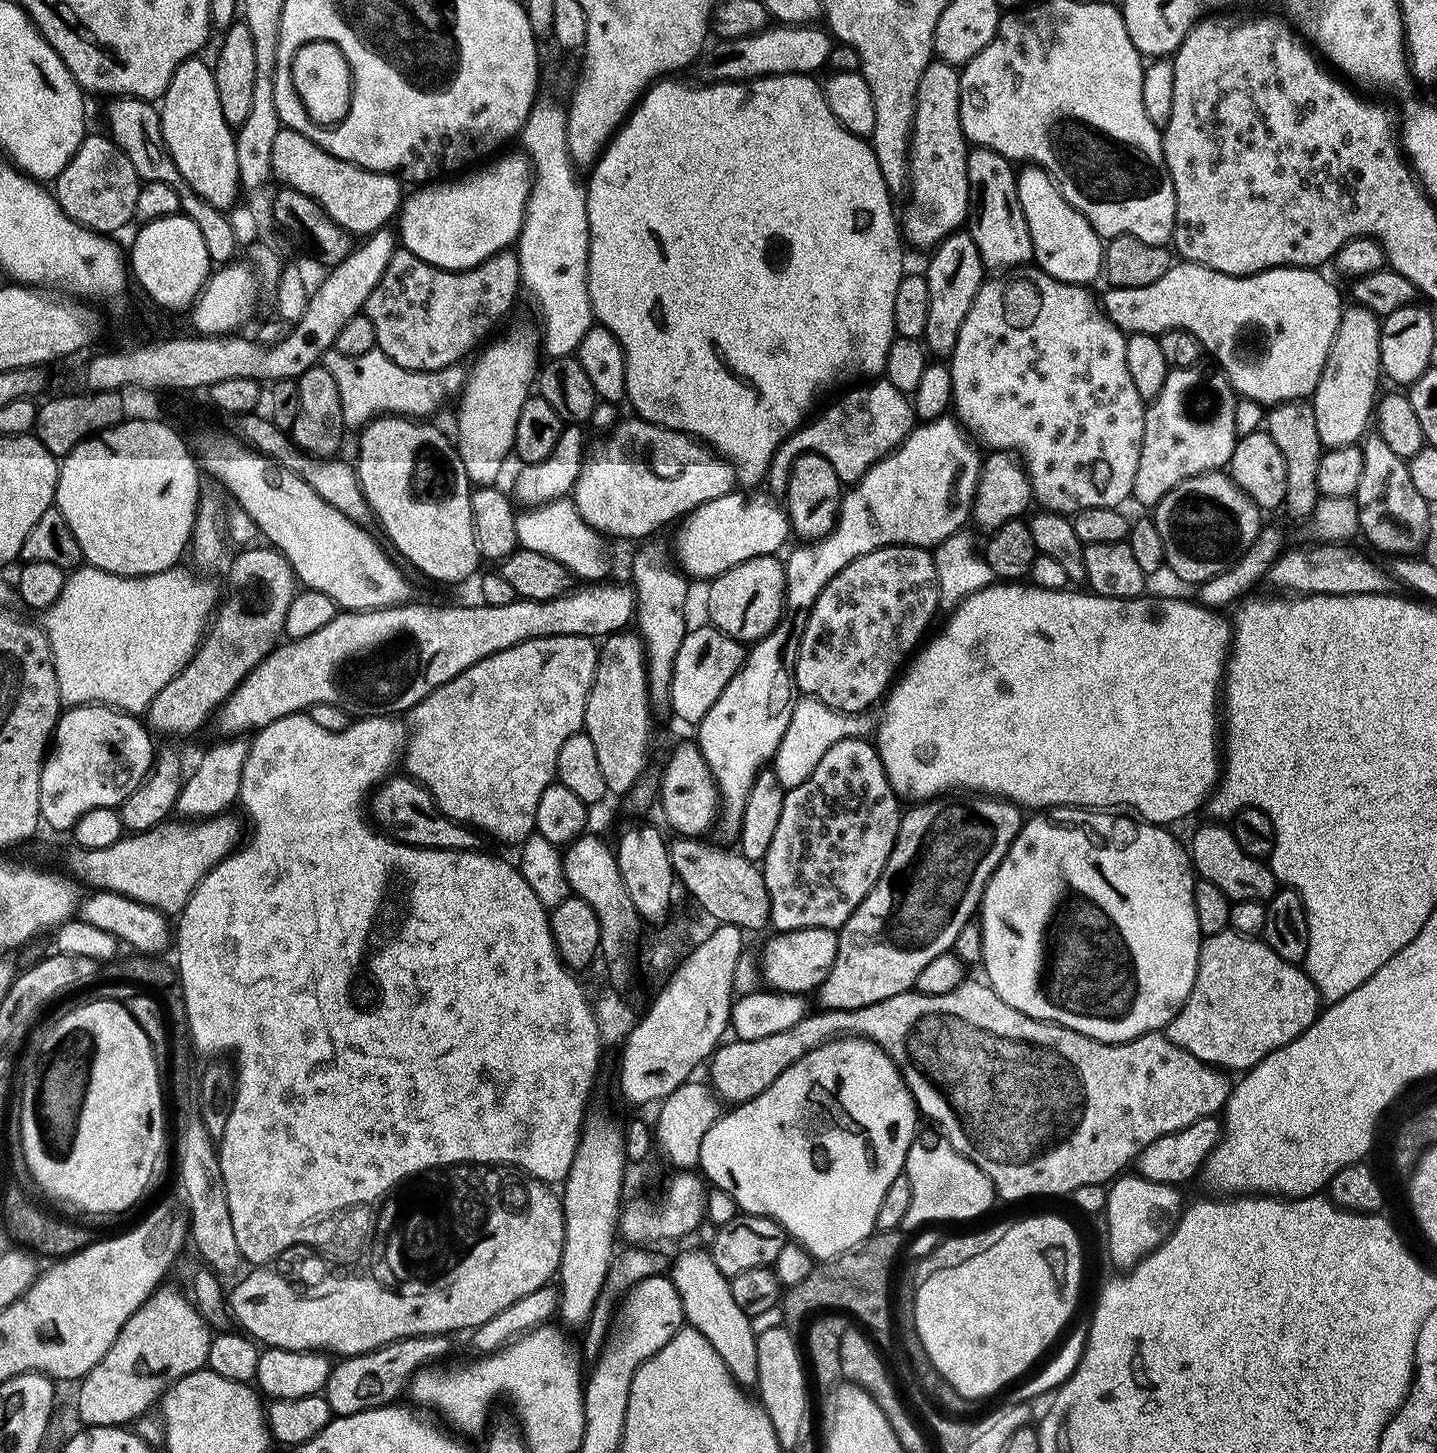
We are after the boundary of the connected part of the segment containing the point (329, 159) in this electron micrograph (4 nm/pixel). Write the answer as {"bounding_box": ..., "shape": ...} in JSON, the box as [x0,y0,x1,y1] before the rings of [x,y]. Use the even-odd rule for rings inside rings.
{"bounding_box":[270,127,402,237],"shape":[[[281,127],[279,134],[274,138],[274,150],[270,154],[270,162],[272,163],[272,176],[275,179],[280,179],[281,185],[314,198],[314,202],[318,202],[322,206],[322,210],[326,210],[326,214],[330,214],[330,218],[334,218],[334,222],[338,222],[338,226],[342,226],[347,232],[351,232],[357,237],[367,237],[379,228],[385,227],[389,223],[388,219],[391,216],[393,219],[400,211],[402,203],[400,187],[402,184],[395,175],[359,168],[356,164],[346,162],[342,158],[322,150],[317,144],[310,142],[310,138],[289,128]]]}

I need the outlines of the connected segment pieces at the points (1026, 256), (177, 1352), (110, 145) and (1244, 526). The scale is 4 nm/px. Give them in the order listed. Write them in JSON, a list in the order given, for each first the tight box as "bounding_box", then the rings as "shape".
[{"bounding_box":[966,147,1032,270],"shape":[[[973,147],[969,151],[970,219],[966,228],[974,238],[974,246],[978,246],[980,261],[988,270],[1016,270],[1032,260],[1026,214],[1022,214],[1022,202],[1018,202],[1016,173],[1013,161],[994,150]]]},{"bounding_box":[76,1287,214,1428],"shape":[[[161,1287],[159,1290],[152,1293],[151,1296],[145,1300],[144,1305],[139,1308],[138,1311],[122,1326],[122,1330],[118,1334],[118,1338],[114,1338],[114,1342],[110,1346],[110,1350],[106,1350],[106,1354],[98,1363],[94,1366],[94,1370],[90,1370],[84,1375],[84,1379],[79,1381],[78,1387],[80,1388],[76,1392],[76,1412],[80,1415],[80,1424],[84,1426],[91,1426],[97,1428],[98,1426],[110,1426],[115,1428],[117,1426],[128,1426],[133,1422],[139,1420],[145,1414],[151,1413],[157,1407],[158,1401],[167,1392],[169,1386],[176,1380],[180,1380],[186,1374],[191,1372],[201,1371],[207,1365],[208,1355],[210,1354],[210,1346],[212,1345],[212,1338],[214,1332],[209,1327],[207,1321],[204,1320],[202,1314],[196,1309],[195,1303],[189,1297],[183,1296],[180,1292],[175,1292],[172,1288]]]},{"bounding_box":[54,134,141,234],"shape":[[[88,134],[70,158],[66,170],[56,177],[54,195],[60,209],[74,222],[94,232],[116,234],[112,232],[133,223],[141,183],[130,158],[126,158],[124,151],[114,141],[107,135]]]},{"bounding_box":[1154,470,1262,586],"shape":[[[1224,470],[1203,472],[1194,478],[1186,478],[1166,498],[1162,498],[1154,508],[1154,519],[1158,526],[1158,534],[1162,534],[1164,562],[1167,571],[1172,571],[1180,580],[1192,586],[1199,586],[1205,580],[1222,574],[1242,558],[1246,550],[1254,544],[1262,525],[1262,512],[1251,498],[1232,481]]]}]

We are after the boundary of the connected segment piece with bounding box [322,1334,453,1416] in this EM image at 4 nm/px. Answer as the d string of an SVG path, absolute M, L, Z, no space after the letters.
M448 1334L411 1336L384 1344L381 1348L374 1349L373 1352L363 1352L357 1356L337 1359L331 1365L331 1372L322 1395L336 1416L349 1416L358 1414L362 1410L374 1410L397 1403L401 1399L400 1395L405 1395L413 1376L421 1368L438 1362L436 1360L451 1350L452 1340L453 1337Z

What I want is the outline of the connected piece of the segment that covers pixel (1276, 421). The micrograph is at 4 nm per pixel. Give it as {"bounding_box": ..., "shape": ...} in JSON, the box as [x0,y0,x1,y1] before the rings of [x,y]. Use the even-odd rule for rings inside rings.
{"bounding_box":[1266,400,1324,520],"shape":[[[1288,400],[1286,403],[1273,405],[1266,416],[1266,431],[1286,462],[1287,494],[1284,511],[1294,520],[1309,519],[1320,500],[1317,474],[1324,453],[1311,401]]]}

